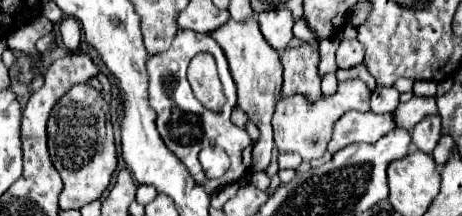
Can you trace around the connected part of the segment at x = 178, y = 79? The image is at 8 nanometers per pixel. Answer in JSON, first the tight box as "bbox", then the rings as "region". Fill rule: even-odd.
{"bbox":[148,30,254,194],"region":[[[178,30],[172,46],[166,52],[148,58],[148,72],[150,72],[148,98],[150,98],[152,108],[158,114],[158,120],[156,120],[158,132],[162,136],[162,140],[168,144],[168,148],[188,166],[194,180],[202,182],[206,192],[212,194],[214,190],[218,190],[218,188],[222,188],[226,184],[238,182],[242,176],[246,176],[250,172],[250,166],[252,166],[252,146],[254,146],[254,142],[246,134],[246,130],[234,126],[232,120],[230,120],[232,108],[236,106],[236,86],[234,86],[234,80],[232,80],[230,70],[228,70],[226,56],[224,56],[222,48],[216,44],[216,40],[210,34],[198,34],[198,32],[192,32],[192,30]],[[200,52],[208,52],[216,60],[218,76],[226,95],[226,102],[224,102],[220,112],[212,112],[212,110],[204,108],[194,98],[194,92],[192,92],[192,88],[190,88],[190,84],[186,80],[188,62]],[[206,146],[222,146],[226,150],[226,154],[230,156],[232,164],[230,164],[228,172],[222,178],[206,180],[206,176],[202,172],[202,166],[198,162],[198,154]]]}

